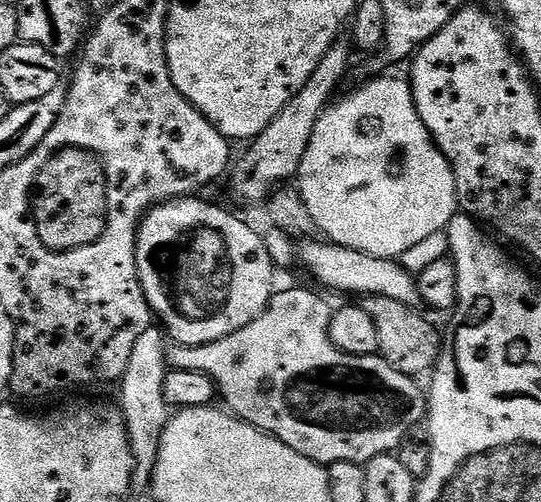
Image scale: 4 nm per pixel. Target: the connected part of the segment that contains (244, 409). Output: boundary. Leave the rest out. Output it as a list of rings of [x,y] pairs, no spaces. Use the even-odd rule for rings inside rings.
[[[293,287],[290,291],[278,290],[273,298],[269,301],[269,306],[265,308],[265,312],[259,317],[255,317],[255,321],[251,321],[251,325],[243,325],[243,329],[239,329],[235,333],[231,333],[227,337],[223,337],[214,343],[207,345],[195,345],[194,347],[181,347],[181,363],[180,370],[190,371],[191,373],[203,373],[207,377],[211,377],[211,381],[217,386],[217,394],[223,400],[224,406],[228,408],[232,414],[245,423],[251,424],[253,427],[266,431],[269,435],[274,435],[279,441],[283,441],[283,445],[287,445],[291,449],[295,449],[295,453],[303,453],[303,457],[307,457],[311,461],[328,465],[331,463],[370,463],[375,457],[380,455],[394,454],[403,443],[410,438],[409,430],[416,425],[417,422],[424,420],[427,415],[427,395],[424,390],[417,388],[418,380],[416,378],[399,373],[399,369],[395,369],[389,362],[382,359],[380,354],[376,355],[348,355],[343,353],[334,343],[329,340],[329,317],[331,306],[321,295],[316,295],[313,291],[308,291],[305,287]]]

